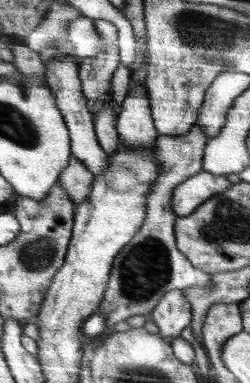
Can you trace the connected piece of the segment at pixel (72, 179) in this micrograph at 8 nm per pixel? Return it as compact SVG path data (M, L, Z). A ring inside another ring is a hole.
M73 156L73 160L62 174L62 185L76 205L84 203L90 196L96 183L97 175L81 159Z

